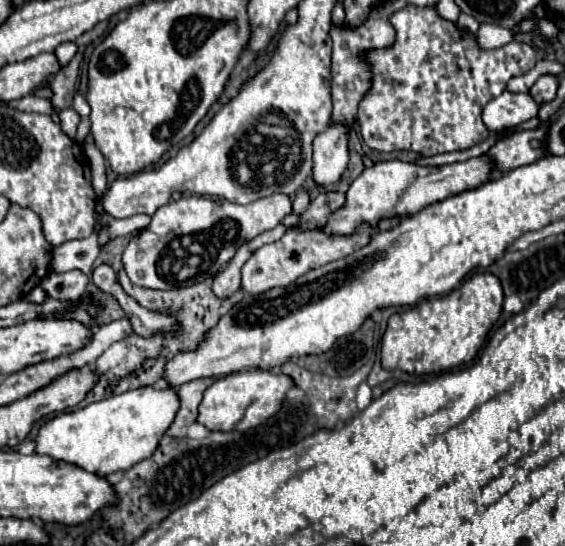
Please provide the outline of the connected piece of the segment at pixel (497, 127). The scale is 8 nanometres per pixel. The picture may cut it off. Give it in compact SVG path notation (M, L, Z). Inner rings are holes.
M504 90L498 98L492 98L482 108L482 122L490 132L500 132L508 128L516 128L522 122L534 118L538 114L538 104L530 94L512 94Z

